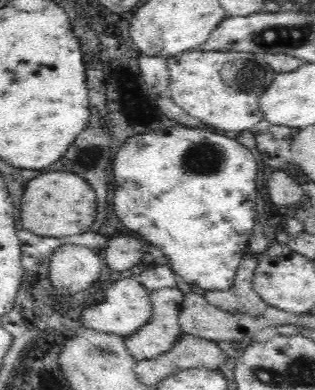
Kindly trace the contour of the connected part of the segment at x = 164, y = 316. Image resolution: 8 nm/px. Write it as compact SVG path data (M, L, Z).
M165 287L148 293L150 319L138 331L124 337L130 357L137 362L154 359L166 353L182 337L178 325L178 309L184 294L177 287Z

